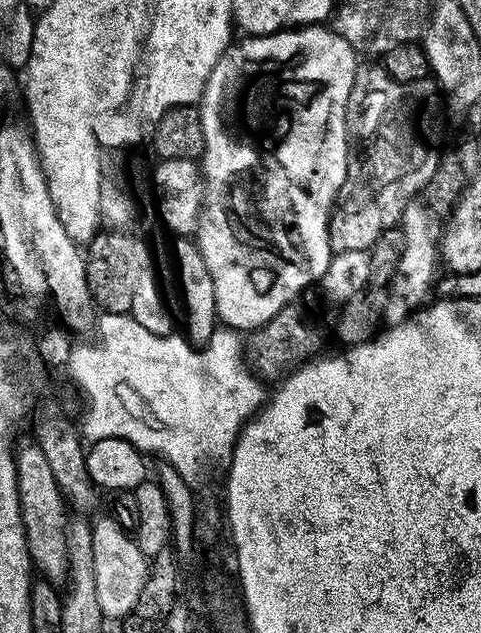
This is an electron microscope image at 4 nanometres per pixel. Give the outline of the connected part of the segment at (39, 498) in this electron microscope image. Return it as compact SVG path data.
M30 445L16 452L17 460L17 496L19 497L19 505L21 506L21 524L25 530L25 540L27 541L27 549L32 566L50 583L60 584L60 579L64 580L69 573L68 551L65 548L67 545L66 526L67 526L67 503L62 496L61 489L56 483L55 474L51 471L47 463L46 457L43 455L43 450L36 445Z

